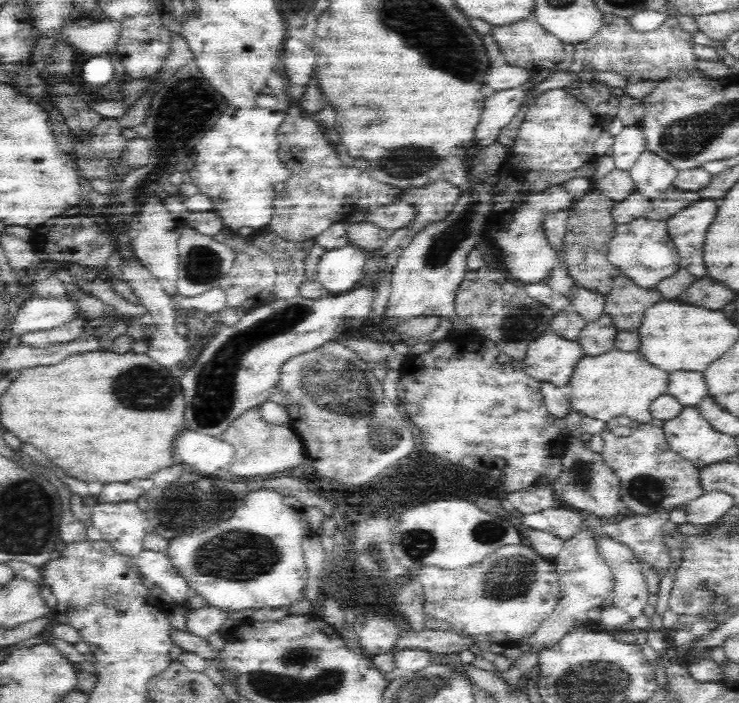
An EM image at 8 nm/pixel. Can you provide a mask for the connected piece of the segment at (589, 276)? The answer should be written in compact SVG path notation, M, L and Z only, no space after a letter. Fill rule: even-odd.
M591 192L586 194L570 208L570 220L566 226L566 238L562 240L561 260L568 275L577 286L584 289L606 295L610 292L614 278L621 272L612 264L609 264L607 252L614 230L617 224L611 215L613 202L600 194Z

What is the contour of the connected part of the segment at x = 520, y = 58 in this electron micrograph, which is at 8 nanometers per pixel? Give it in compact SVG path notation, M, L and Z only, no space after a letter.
M532 16L508 24L494 24L491 26L491 35L508 64L524 67L532 73L557 65L565 54L559 38L542 28Z

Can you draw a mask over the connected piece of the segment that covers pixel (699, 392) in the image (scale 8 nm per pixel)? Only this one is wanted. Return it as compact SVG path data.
M678 371L668 376L667 394L682 407L698 407L707 398L707 387L700 372Z

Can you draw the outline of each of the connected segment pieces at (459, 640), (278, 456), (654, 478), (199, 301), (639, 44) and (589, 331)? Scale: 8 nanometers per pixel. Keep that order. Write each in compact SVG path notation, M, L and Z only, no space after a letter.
M406 629L398 641L397 650L410 648L414 650L426 650L434 654L451 655L452 653L468 650L473 637L463 636L453 630L428 630L416 631L415 629Z
M252 409L242 418L238 418L221 437L234 448L234 463L230 476L270 476L278 470L286 470L300 464L305 458L305 451L299 437L286 426L269 426L259 416L259 411Z
M633 424L631 436L616 437L607 428L602 432L604 463L619 480L623 504L629 513L642 515L658 510L671 511L685 508L698 496L702 496L699 468L682 456L670 451L663 428L647 424Z
M220 286L192 298L180 296L177 292L170 295L170 298L179 312L190 313L190 310L196 310L196 312L213 315L227 307L226 293Z
M603 14L602 26L586 43L576 43L570 71L606 70L629 77L640 74L642 80L662 80L670 72L690 72L697 58L693 47L693 35L682 29L675 17L667 18L656 30L638 33L630 27L629 19Z
M603 313L600 320L588 322L580 330L576 342L580 345L584 355L600 356L614 348L616 336L619 333L612 324L612 320Z

